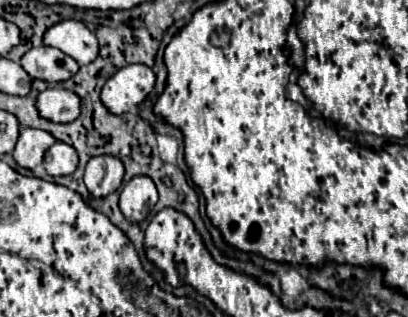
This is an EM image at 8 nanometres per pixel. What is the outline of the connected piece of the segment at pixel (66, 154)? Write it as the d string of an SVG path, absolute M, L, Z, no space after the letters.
M56 142L52 148L48 148L48 152L44 154L44 168L50 176L64 176L64 174L72 174L78 168L78 156L76 156L76 148L72 148L70 144L64 142Z

